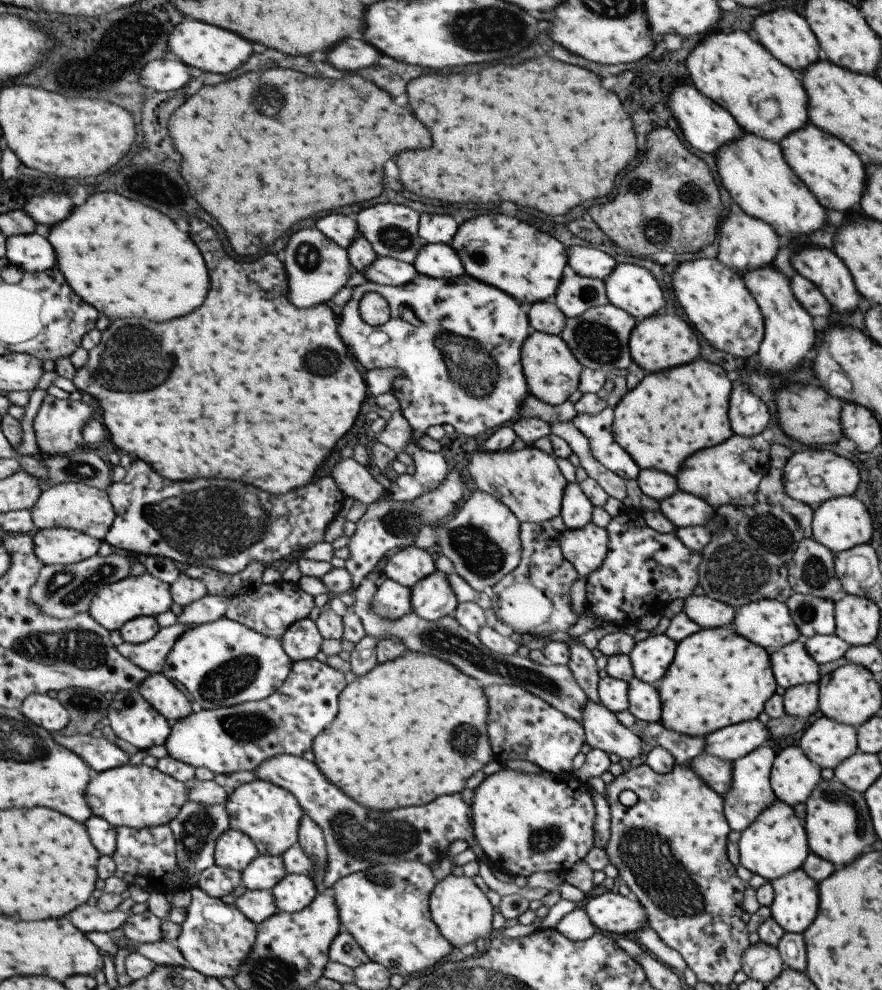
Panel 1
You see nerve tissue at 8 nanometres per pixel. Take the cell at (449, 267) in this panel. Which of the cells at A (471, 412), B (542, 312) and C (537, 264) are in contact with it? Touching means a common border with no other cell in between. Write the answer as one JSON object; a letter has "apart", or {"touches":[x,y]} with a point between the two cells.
{"A":{"touches":[440,277]},"B":"apart","C":{"touches":[457,256]}}

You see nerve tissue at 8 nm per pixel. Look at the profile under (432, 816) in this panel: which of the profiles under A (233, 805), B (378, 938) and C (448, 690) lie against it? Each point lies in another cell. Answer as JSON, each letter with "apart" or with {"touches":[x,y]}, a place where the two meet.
{"A":{"touches":[286,789]},"B":{"touches":[379,864]},"C":{"touches":[370,808]}}

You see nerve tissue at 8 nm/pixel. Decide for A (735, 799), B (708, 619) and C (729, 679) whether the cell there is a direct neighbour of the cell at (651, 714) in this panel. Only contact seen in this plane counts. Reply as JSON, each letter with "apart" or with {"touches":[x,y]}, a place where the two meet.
{"A":"apart","B":"apart","C":{"touches":[659,701]}}

